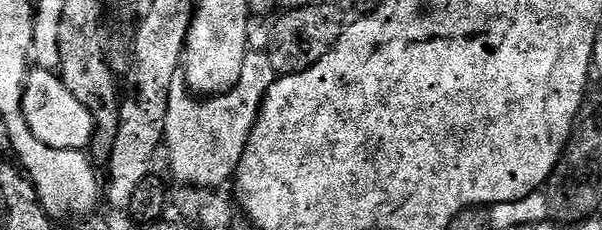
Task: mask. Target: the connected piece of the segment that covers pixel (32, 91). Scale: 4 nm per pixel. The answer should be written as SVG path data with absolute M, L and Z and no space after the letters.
M29 70L28 80L24 83L24 116L34 137L54 149L84 151L92 142L92 134L96 132L86 105L82 105L82 101L78 101L78 97L66 89L55 70Z

